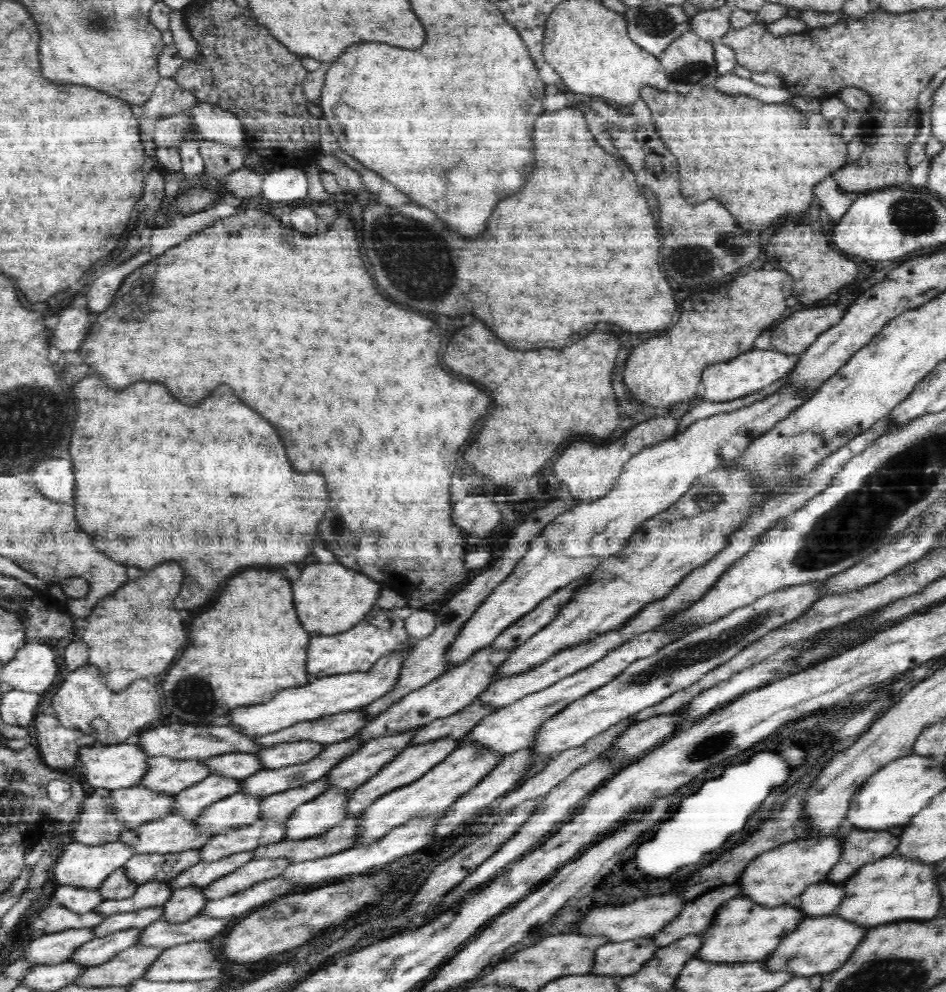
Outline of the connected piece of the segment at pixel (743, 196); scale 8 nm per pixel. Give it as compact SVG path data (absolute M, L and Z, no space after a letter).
M650 85L642 88L641 97L651 110L657 133L678 158L680 190L690 204L716 198L730 208L740 228L764 232L782 214L808 212L814 186L846 166L846 143L831 129L831 122L822 113L804 115L785 102L766 103L745 94L725 94L717 88L702 88L682 94L674 90L662 91Z

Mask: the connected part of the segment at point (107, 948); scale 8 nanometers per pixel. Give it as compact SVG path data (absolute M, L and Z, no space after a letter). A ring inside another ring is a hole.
M130 928L130 930L120 930L120 932L108 934L104 938L89 940L79 949L76 949L67 958L67 961L88 967L104 964L109 958L132 946L140 936L142 929Z

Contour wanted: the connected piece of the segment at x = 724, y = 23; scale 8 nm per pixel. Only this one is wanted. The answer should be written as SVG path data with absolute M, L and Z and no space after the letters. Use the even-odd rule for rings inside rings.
M727 3L714 10L699 11L690 19L691 31L702 40L714 44L719 42L731 28L730 11L731 7Z

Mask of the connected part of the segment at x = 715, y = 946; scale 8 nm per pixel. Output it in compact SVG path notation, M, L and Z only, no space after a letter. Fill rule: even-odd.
M738 896L726 900L726 904L722 904L722 908L715 913L711 921L714 924L710 924L710 928L701 935L702 946L695 954L697 958L712 963L764 961L777 948L778 942L790 932L790 928L796 928L807 917L795 903L764 907L752 899Z

